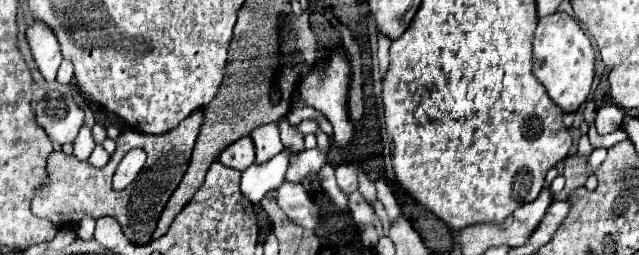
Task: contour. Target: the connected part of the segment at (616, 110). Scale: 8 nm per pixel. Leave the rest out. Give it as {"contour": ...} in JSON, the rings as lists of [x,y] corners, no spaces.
{"contour":[[[605,98],[601,102],[601,106],[597,108],[597,118],[595,118],[595,128],[599,134],[609,134],[617,128],[621,128],[621,120],[623,120],[623,110],[619,106],[615,106],[609,98]]]}

